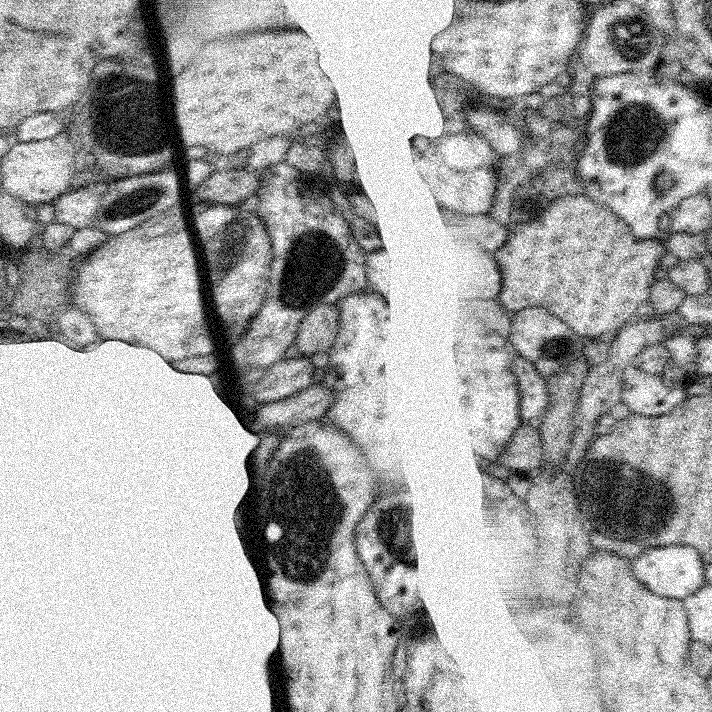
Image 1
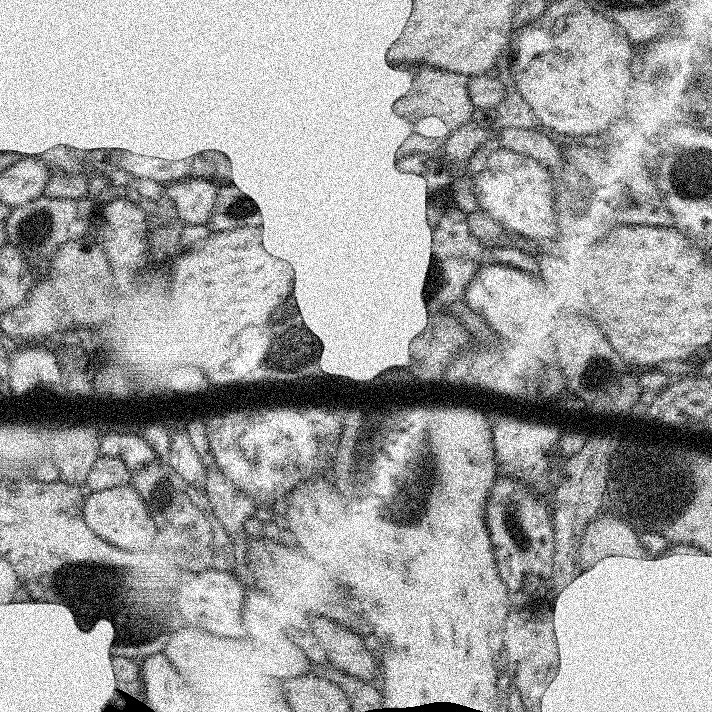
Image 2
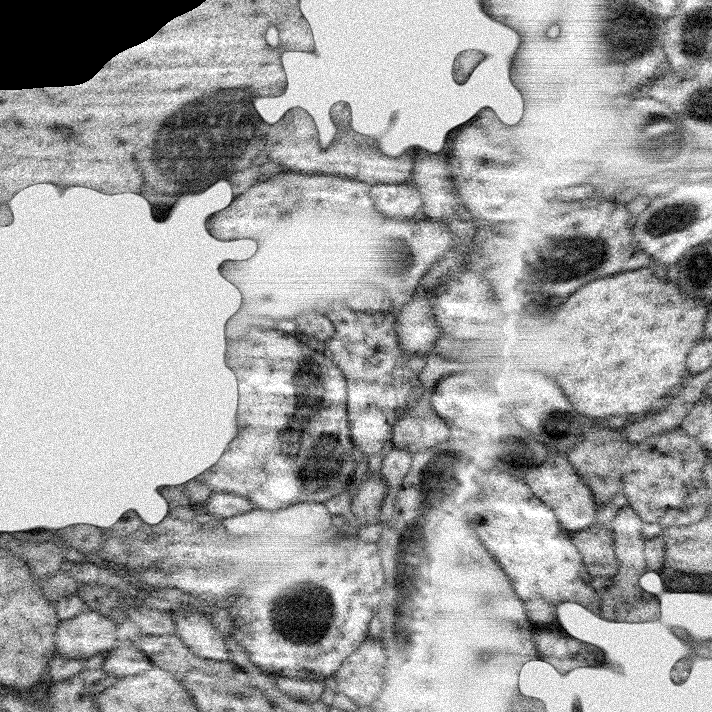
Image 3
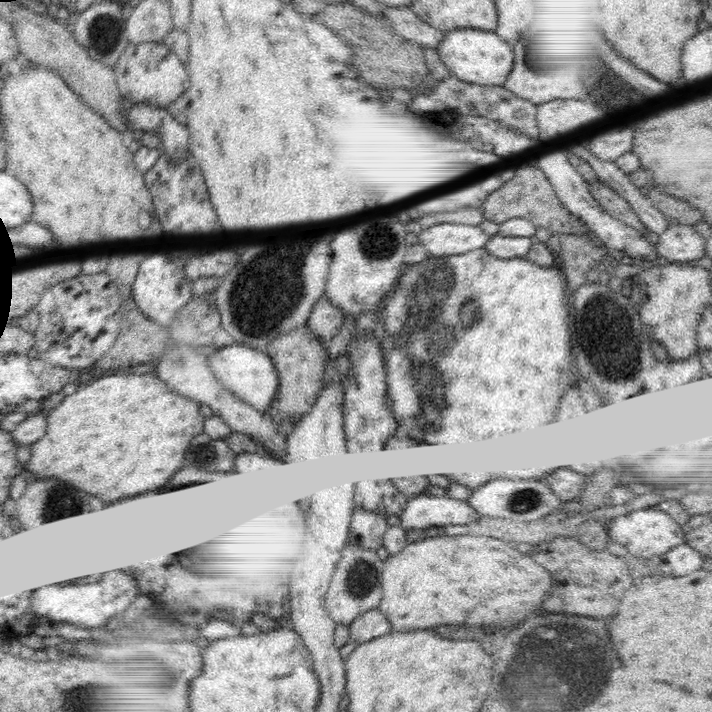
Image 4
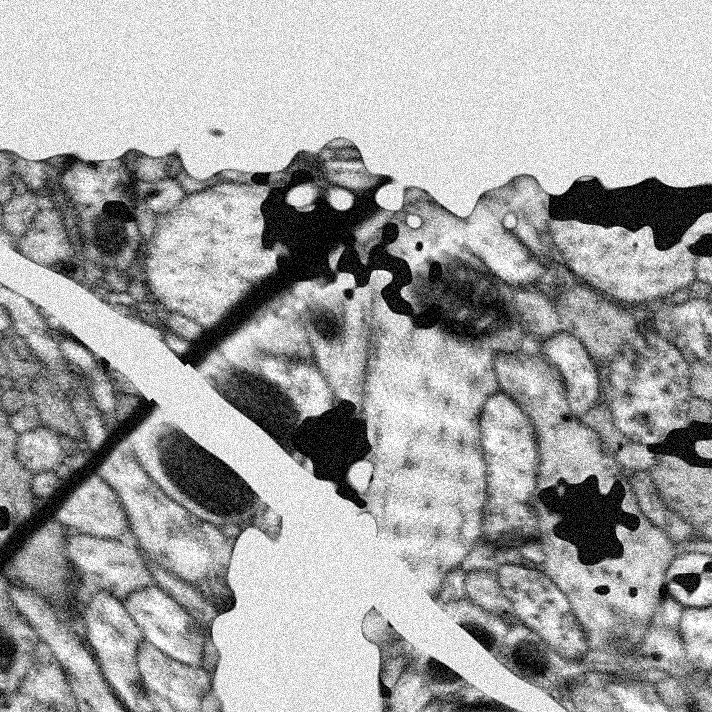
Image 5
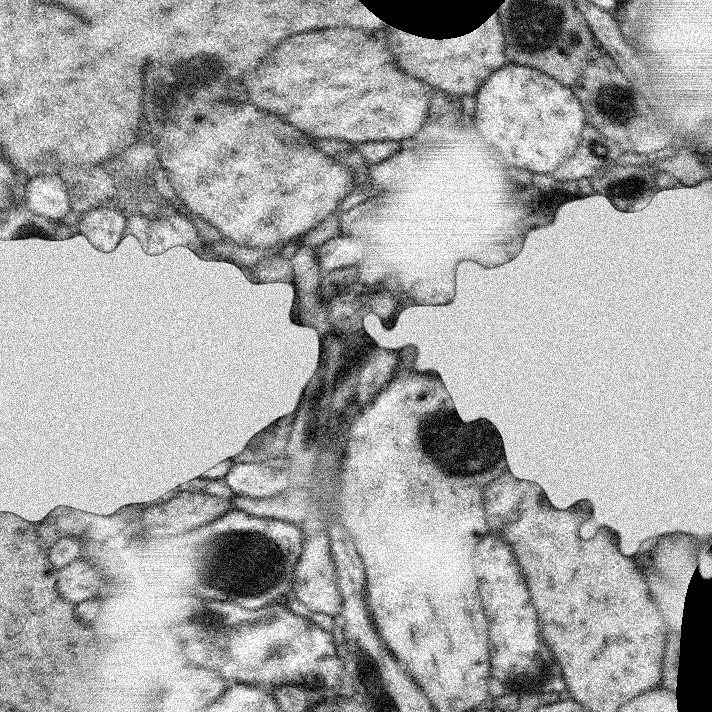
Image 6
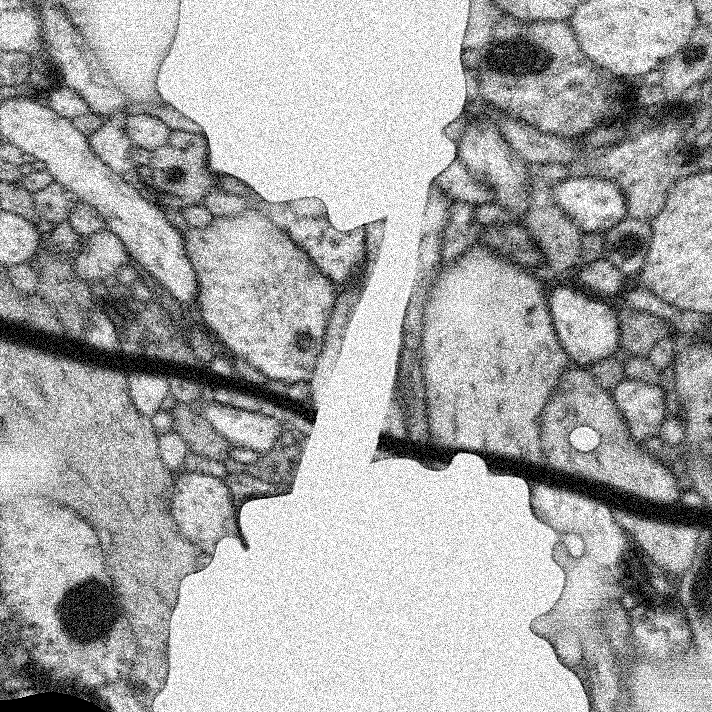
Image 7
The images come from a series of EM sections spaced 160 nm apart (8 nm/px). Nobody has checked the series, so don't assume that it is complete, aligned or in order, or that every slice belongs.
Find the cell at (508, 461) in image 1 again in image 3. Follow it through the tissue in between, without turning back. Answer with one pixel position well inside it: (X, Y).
(595, 544)

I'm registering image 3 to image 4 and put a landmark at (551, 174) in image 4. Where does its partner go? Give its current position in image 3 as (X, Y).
(183, 586)

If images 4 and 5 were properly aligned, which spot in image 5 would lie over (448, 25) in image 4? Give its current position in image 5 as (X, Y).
(184, 669)

